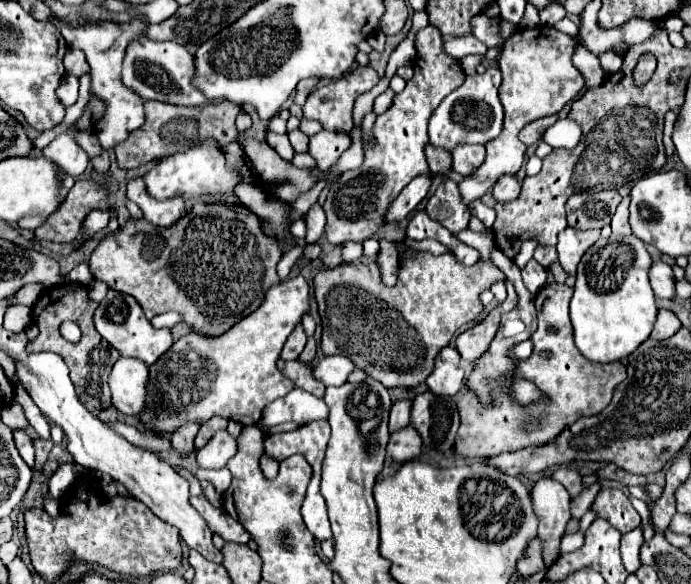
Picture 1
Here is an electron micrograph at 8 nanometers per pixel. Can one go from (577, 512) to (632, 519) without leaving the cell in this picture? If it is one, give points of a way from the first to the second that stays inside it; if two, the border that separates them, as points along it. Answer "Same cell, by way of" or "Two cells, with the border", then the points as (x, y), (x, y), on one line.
Two cells, with the border (589, 511), (592, 502), (595, 500), (595, 497), (598, 495), (598, 492), (601, 490), (601, 488)

